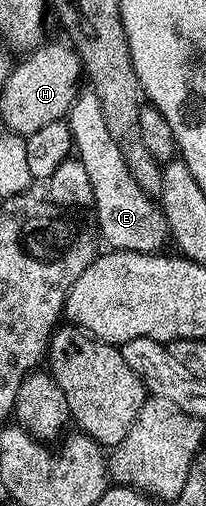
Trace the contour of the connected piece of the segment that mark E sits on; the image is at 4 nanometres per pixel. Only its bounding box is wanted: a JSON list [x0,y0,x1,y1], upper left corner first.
[67,91,170,252]

